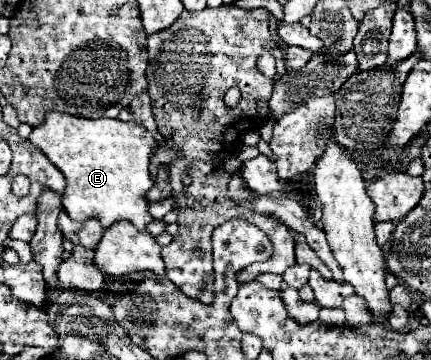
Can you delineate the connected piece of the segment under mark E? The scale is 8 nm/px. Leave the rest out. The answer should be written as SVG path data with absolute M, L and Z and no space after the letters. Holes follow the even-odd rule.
M52 111L46 115L44 125L32 129L28 139L64 173L68 185L62 197L62 205L70 219L98 219L104 229L114 221L128 219L136 225L138 231L146 231L148 223L154 221L148 211L150 201L146 195L154 187L150 163L152 155L158 149L158 143L142 125L124 123L120 119L86 121L84 117ZM84 123L96 123L94 131L98 131L98 139L86 137Z

